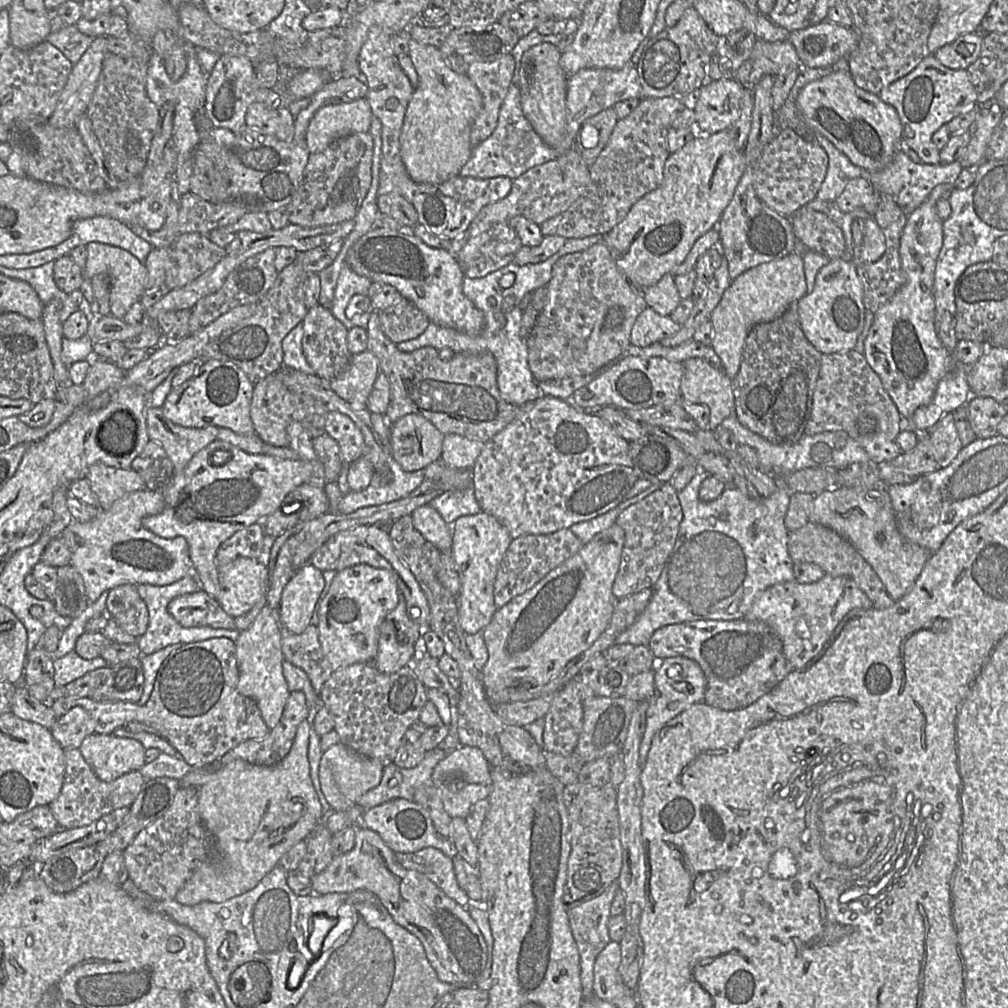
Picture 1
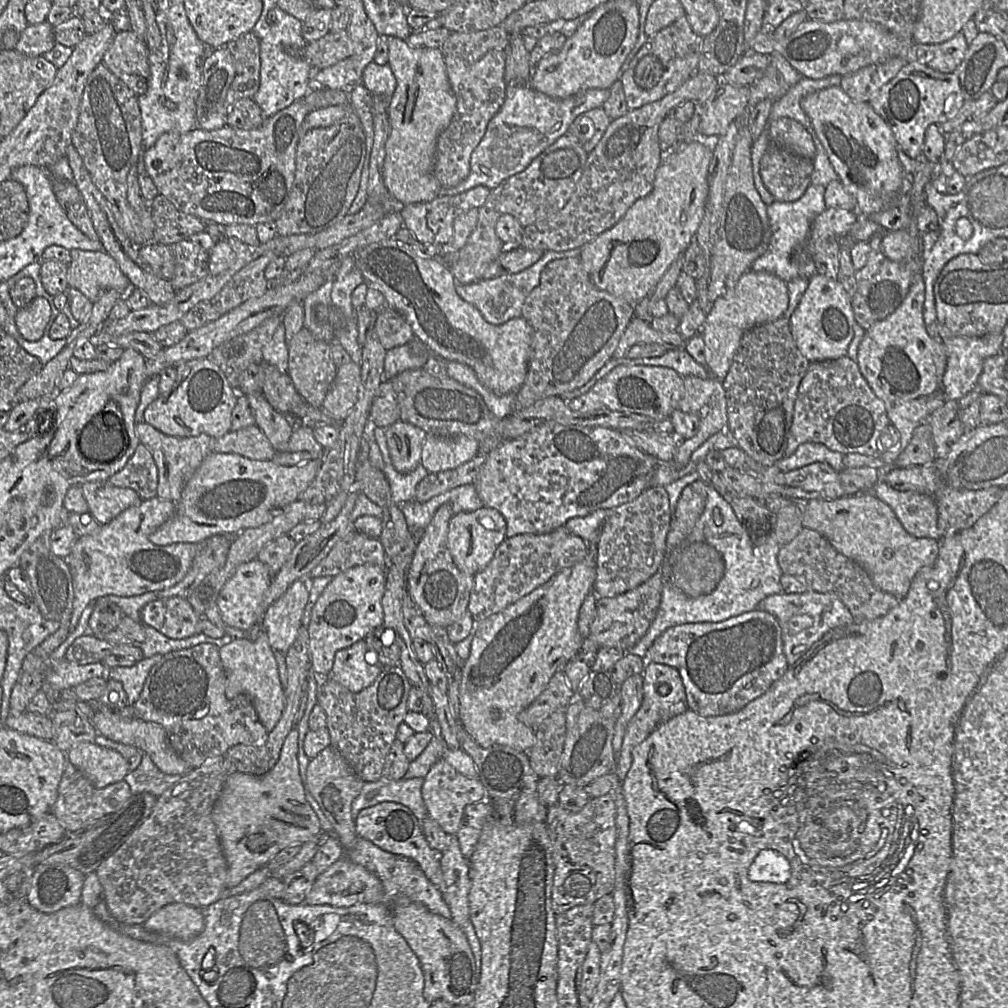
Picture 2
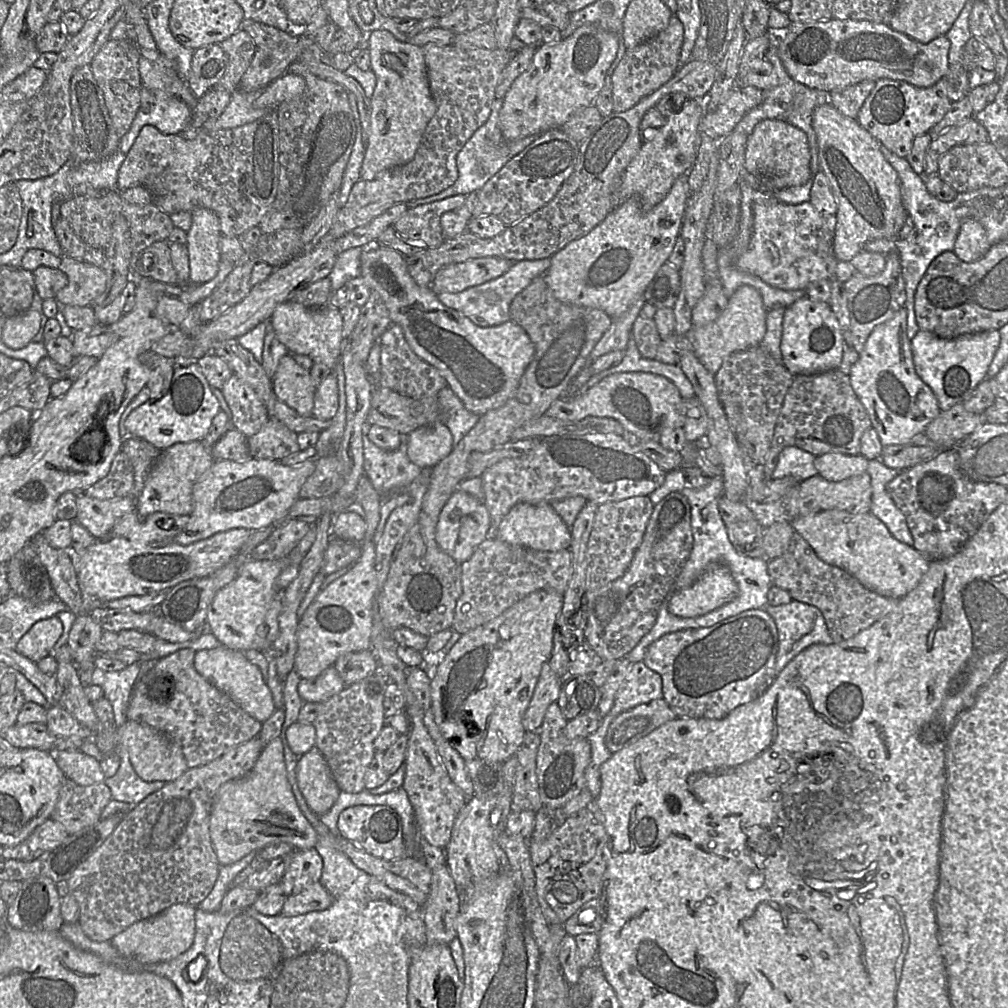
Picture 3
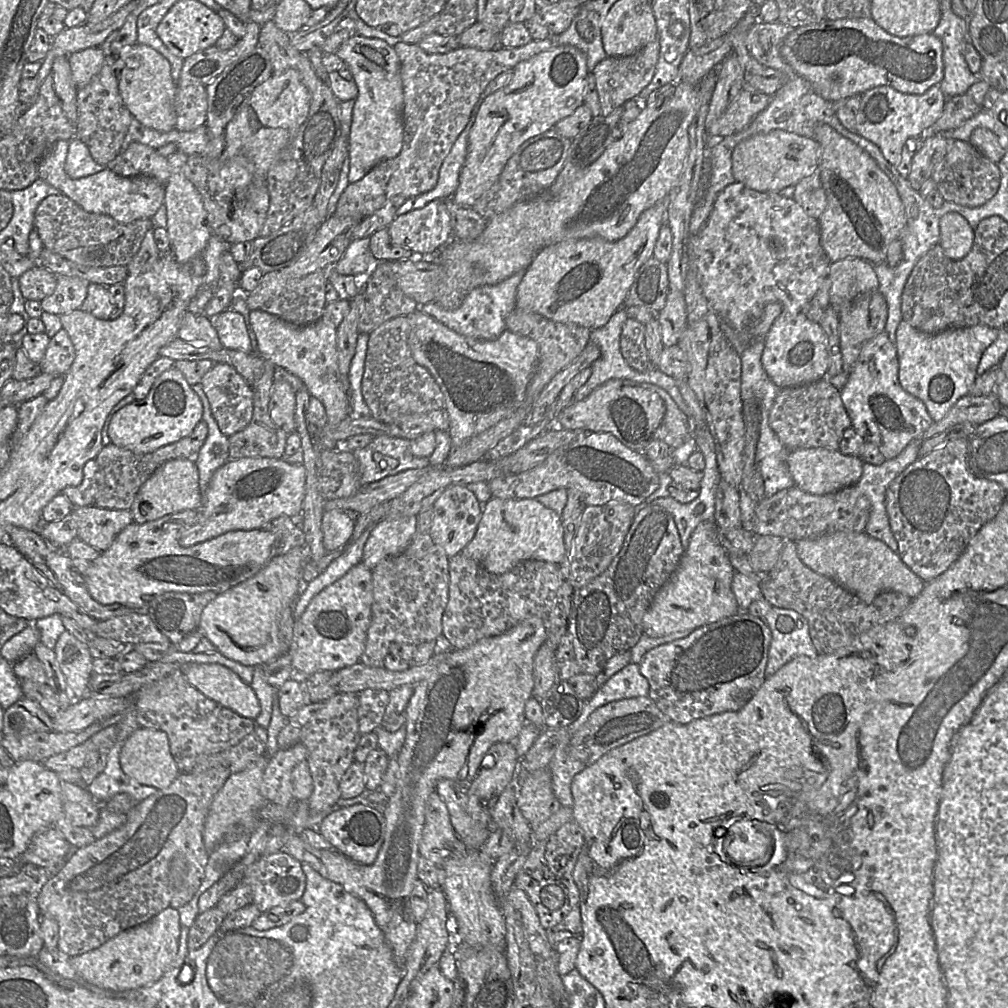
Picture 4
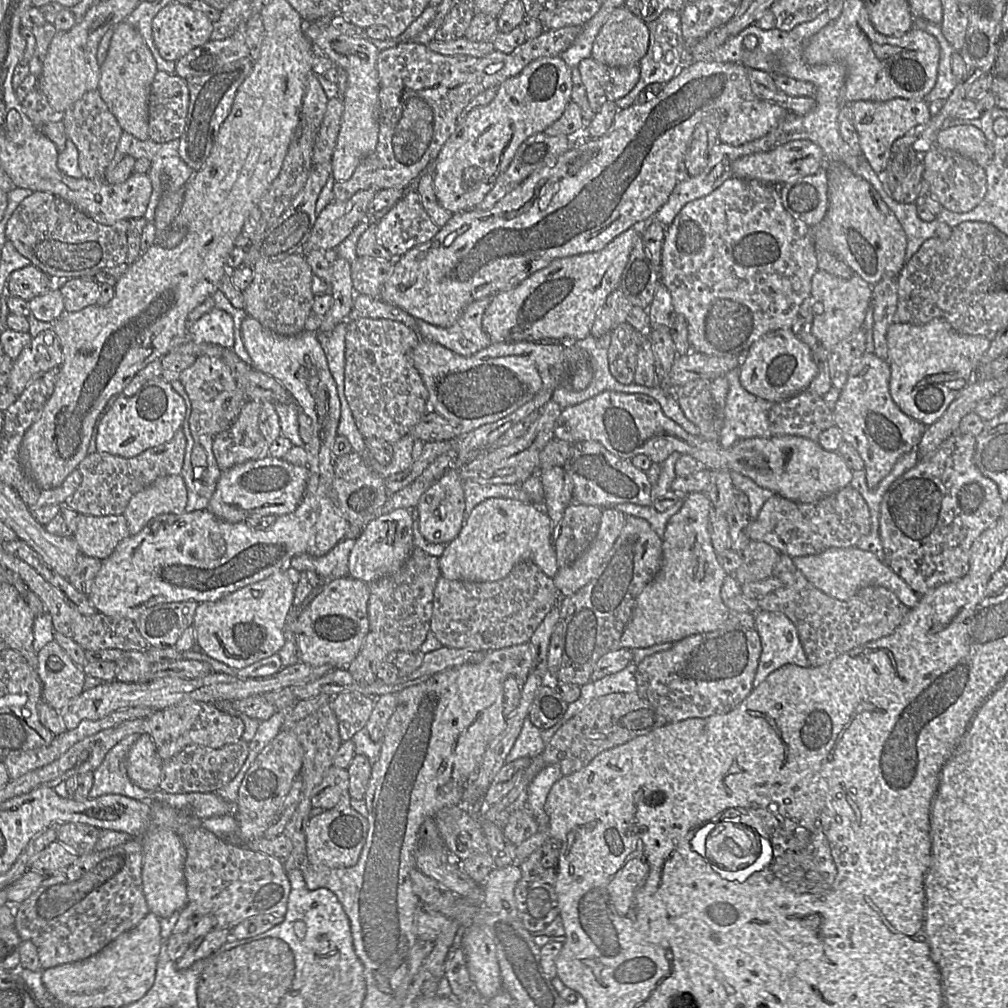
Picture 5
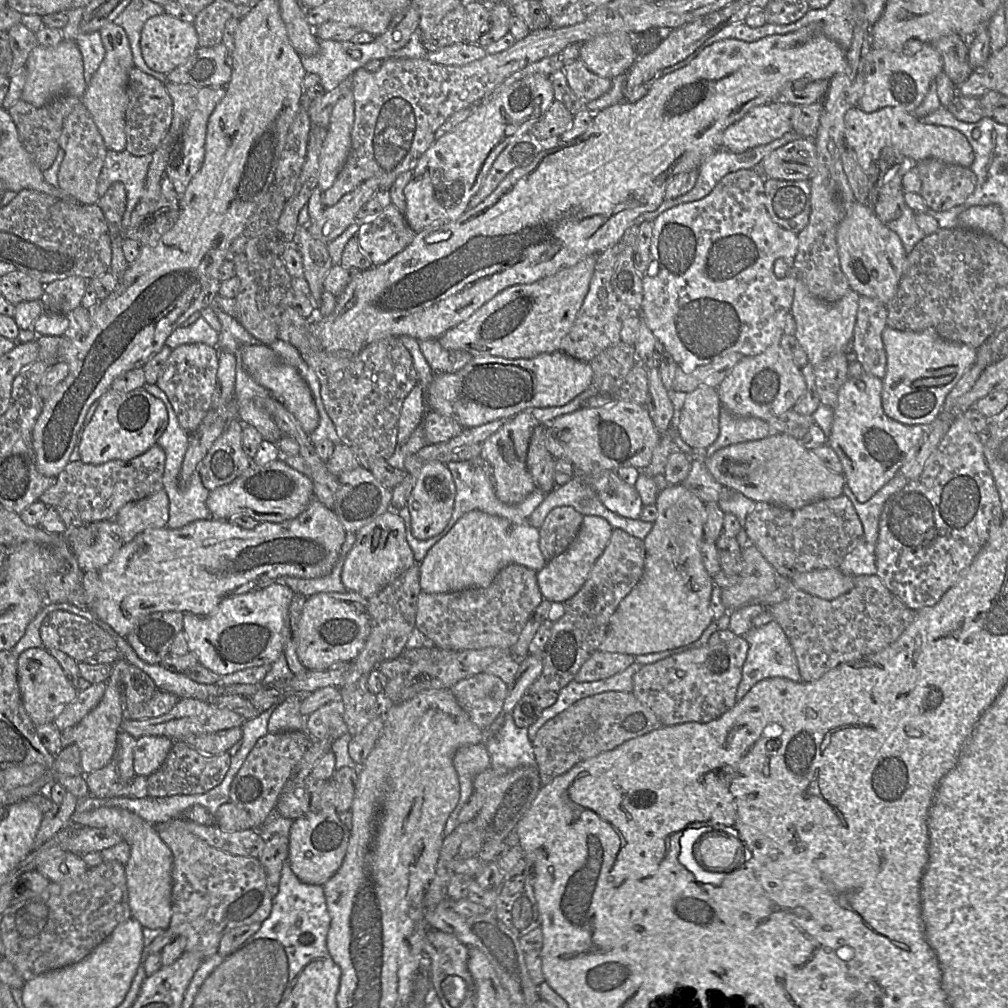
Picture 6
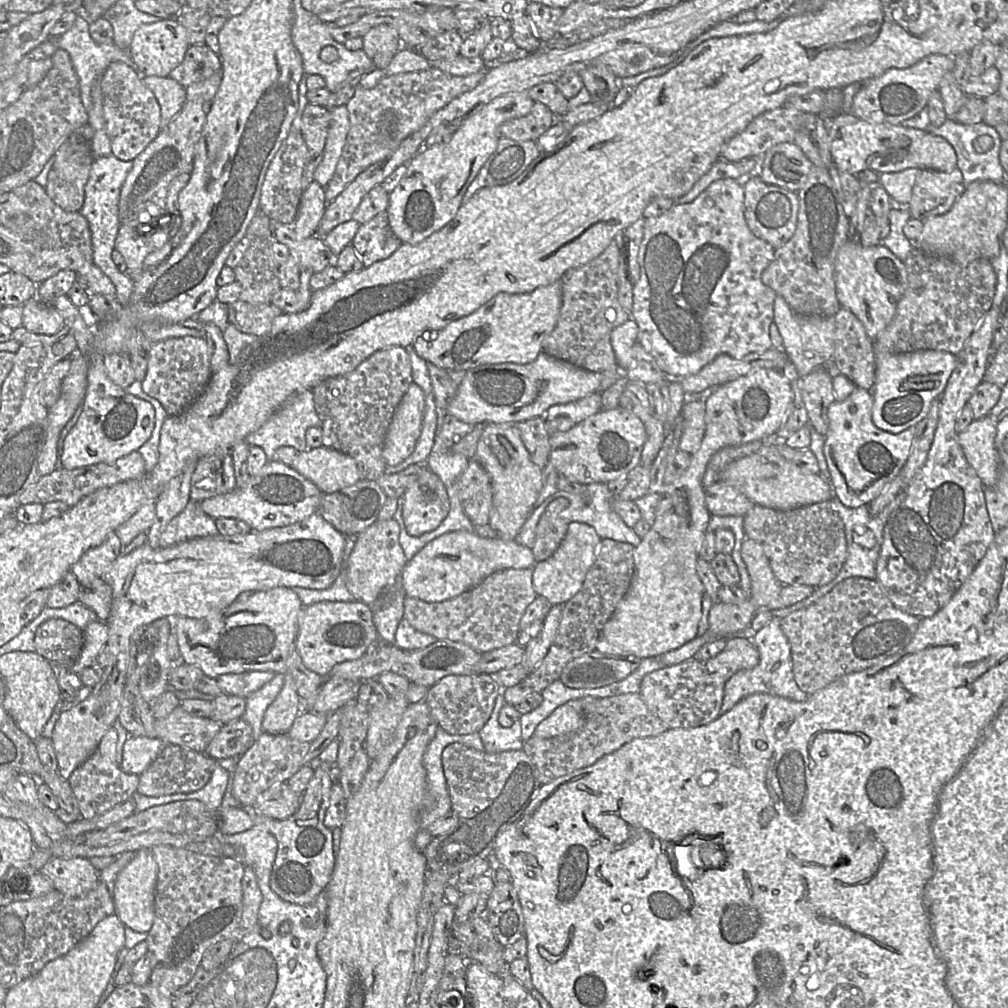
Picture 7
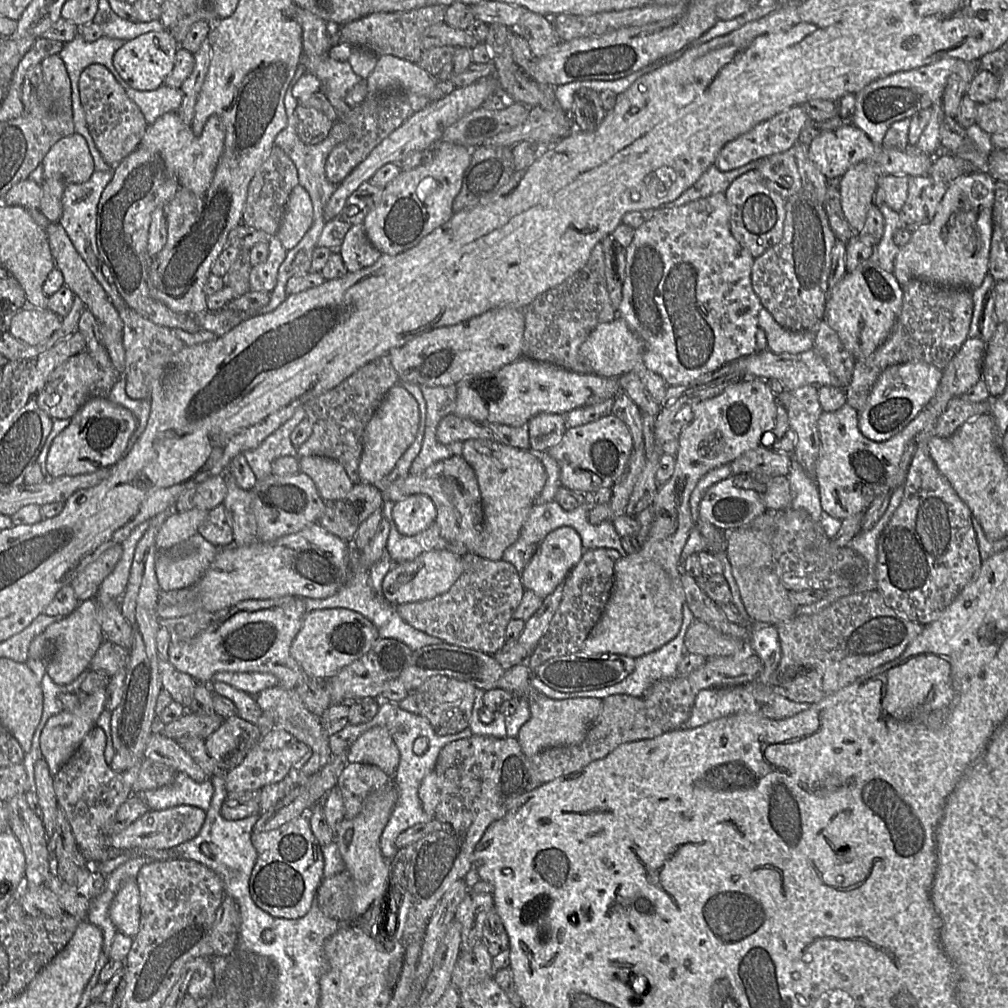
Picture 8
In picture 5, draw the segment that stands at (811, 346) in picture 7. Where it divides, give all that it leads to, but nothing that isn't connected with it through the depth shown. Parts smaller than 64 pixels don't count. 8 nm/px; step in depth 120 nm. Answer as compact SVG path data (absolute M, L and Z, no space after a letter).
M818 270L812 278L809 297L820 302L813 306L815 312L811 333L819 343L830 350L837 343L861 328L870 306L872 286L859 275L853 274L849 279L841 279L825 271Z

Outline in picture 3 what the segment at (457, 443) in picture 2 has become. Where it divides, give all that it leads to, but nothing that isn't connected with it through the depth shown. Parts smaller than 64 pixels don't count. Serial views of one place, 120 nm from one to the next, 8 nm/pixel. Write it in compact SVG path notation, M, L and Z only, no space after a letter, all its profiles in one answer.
M439 421L420 427L407 436L408 458L422 468L436 466L454 446L450 430Z

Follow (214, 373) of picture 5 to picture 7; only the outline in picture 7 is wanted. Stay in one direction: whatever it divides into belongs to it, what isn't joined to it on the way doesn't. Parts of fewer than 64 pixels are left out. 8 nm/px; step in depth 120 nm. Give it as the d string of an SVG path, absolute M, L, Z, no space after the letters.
M204 336L172 337L153 342L147 355L147 372L141 381L142 390L161 403L168 415L183 412L204 391L210 377L211 347Z

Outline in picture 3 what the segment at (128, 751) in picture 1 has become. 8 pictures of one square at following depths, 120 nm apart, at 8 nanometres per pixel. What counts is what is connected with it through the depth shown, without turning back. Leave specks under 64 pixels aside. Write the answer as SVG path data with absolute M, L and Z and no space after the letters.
M79 749L56 751L55 759L64 776L82 786L94 785L106 779L100 761Z

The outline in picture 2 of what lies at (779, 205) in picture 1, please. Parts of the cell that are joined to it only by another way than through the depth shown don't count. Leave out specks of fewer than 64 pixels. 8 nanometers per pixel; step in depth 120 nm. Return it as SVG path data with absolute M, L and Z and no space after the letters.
M770 145L760 160L761 180L774 200L780 202L799 199L811 184L812 172L812 159L776 145Z

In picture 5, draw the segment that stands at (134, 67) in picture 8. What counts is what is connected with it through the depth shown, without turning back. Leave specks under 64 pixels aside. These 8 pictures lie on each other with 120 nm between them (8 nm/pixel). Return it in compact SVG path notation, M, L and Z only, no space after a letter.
M173 1L153 18L154 44L163 59L177 62L210 41L213 24L205 13Z

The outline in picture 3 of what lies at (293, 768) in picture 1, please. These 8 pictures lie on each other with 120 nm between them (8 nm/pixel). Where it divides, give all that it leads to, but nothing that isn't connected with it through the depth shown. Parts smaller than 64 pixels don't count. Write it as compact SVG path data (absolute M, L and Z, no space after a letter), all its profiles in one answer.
M280 737L264 747L246 776L220 786L210 812L209 831L221 866L233 864L273 843L287 843L298 851L315 847L317 833L297 804L287 777Z

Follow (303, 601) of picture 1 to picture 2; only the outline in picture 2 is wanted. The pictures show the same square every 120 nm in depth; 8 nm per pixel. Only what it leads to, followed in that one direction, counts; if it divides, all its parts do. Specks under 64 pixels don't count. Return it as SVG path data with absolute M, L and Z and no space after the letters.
M309 579L296 580L262 614L259 622L273 650L285 653L295 641L309 594Z

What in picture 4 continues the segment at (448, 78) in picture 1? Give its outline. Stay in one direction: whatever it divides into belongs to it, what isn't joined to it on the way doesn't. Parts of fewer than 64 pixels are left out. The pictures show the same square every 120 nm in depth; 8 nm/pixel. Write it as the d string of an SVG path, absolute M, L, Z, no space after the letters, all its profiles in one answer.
M360 34L342 43L335 54L349 66L358 88L348 138L348 180L354 183L381 161L396 157L403 147L404 95L400 60L394 47L385 40Z

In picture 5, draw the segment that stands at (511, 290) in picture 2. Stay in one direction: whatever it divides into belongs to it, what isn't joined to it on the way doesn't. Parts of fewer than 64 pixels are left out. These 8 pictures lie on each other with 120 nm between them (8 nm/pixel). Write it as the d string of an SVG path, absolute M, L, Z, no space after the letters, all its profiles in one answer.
M493 296L469 304L458 320L449 327L439 327L416 319L417 333L423 340L438 343L461 356L471 356L488 346L491 340L482 327L482 318Z

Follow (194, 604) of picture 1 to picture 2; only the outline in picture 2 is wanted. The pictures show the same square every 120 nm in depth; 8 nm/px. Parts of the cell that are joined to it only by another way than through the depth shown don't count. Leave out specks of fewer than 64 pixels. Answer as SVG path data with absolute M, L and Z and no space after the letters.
M184 597L160 598L145 605L141 611L141 622L155 628L172 639L182 639L200 633L200 622L204 616L198 615Z

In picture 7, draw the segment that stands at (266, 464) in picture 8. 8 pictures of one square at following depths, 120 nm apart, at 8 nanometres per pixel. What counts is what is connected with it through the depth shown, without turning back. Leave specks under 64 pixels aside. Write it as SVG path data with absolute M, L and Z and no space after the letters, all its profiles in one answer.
M305 390L293 396L245 440L249 446L259 446L262 448L268 461L271 461L275 457L276 450L281 446L291 446L298 452L308 450L305 433L308 428L315 426L321 427L321 420L315 411L313 391Z

